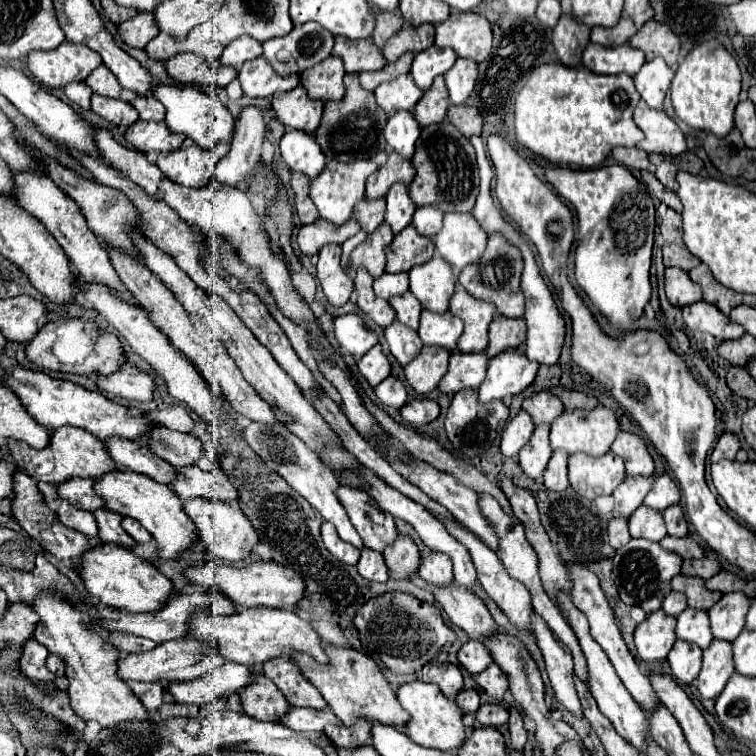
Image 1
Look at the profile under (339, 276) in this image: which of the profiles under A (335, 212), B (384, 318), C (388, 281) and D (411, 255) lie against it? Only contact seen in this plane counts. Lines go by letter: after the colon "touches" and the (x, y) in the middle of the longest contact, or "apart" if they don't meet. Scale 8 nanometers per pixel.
A: apart
B: touches (353, 282)
C: apart
D: apart

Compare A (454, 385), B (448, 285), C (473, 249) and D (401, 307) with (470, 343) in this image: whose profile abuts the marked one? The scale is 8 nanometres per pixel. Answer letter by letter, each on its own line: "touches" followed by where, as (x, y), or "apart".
A: touches (469, 352)
B: touches (450, 297)
C: apart
D: apart

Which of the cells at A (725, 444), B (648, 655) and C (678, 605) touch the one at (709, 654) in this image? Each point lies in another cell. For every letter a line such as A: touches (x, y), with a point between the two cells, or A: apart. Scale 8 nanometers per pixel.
A: apart
B: apart
C: apart

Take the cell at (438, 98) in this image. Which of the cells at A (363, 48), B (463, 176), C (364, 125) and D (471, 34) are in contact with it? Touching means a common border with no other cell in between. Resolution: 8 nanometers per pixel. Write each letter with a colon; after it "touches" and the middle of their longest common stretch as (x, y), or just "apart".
A: apart
B: touches (433, 124)
C: apart
D: apart

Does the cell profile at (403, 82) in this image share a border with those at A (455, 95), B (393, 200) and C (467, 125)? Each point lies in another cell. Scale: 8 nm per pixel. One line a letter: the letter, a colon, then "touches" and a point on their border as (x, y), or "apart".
A: apart
B: apart
C: apart

